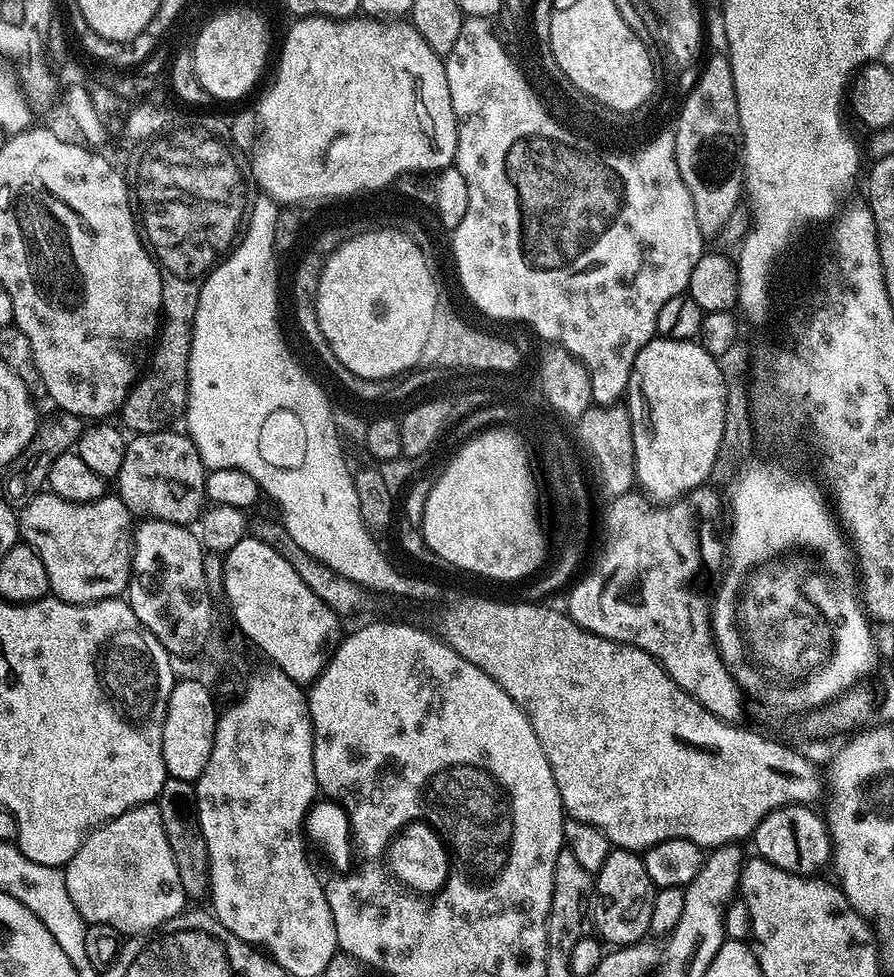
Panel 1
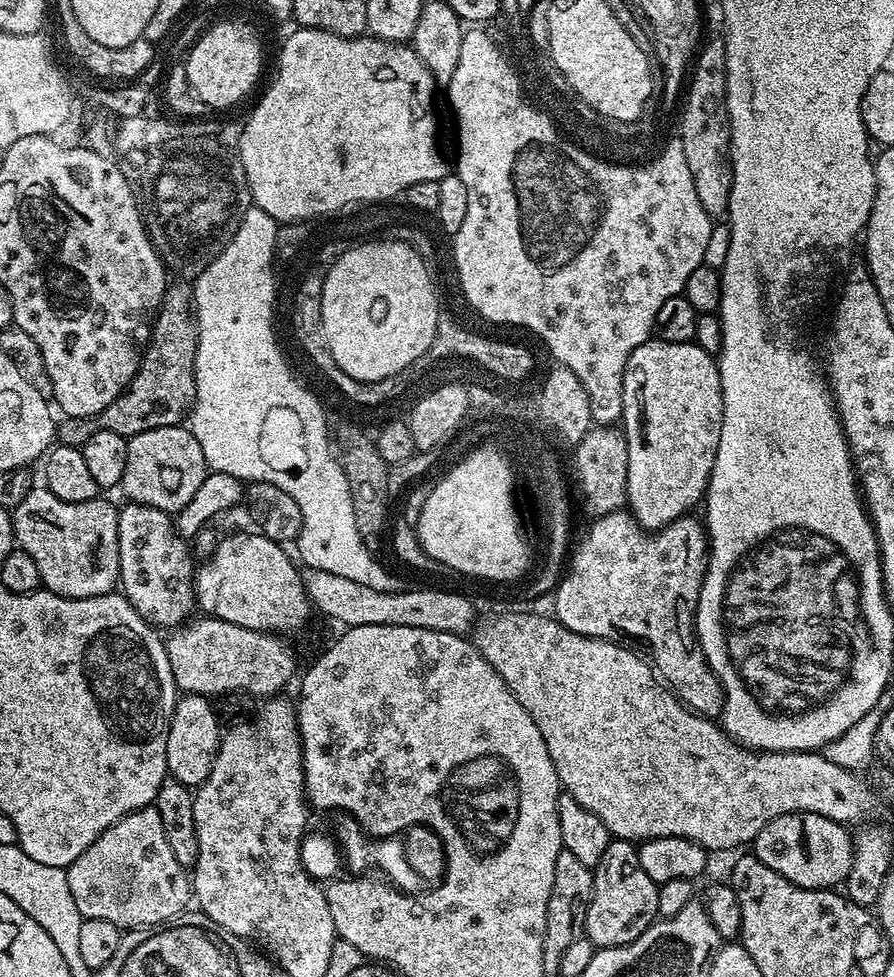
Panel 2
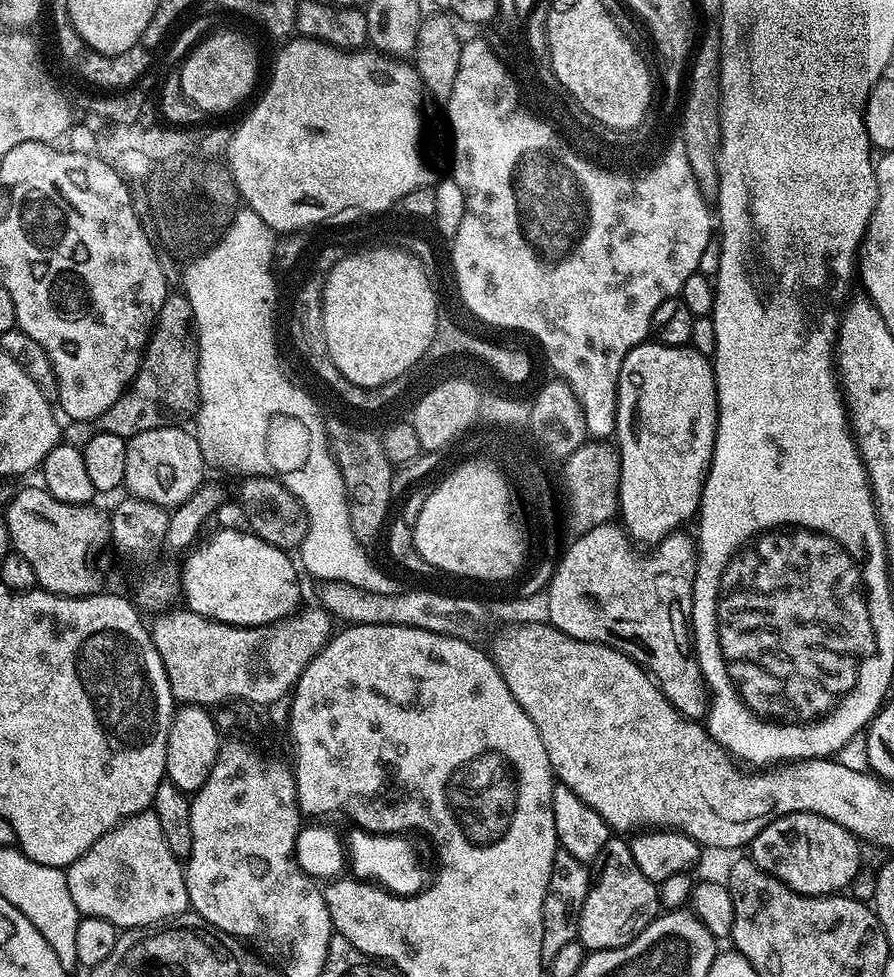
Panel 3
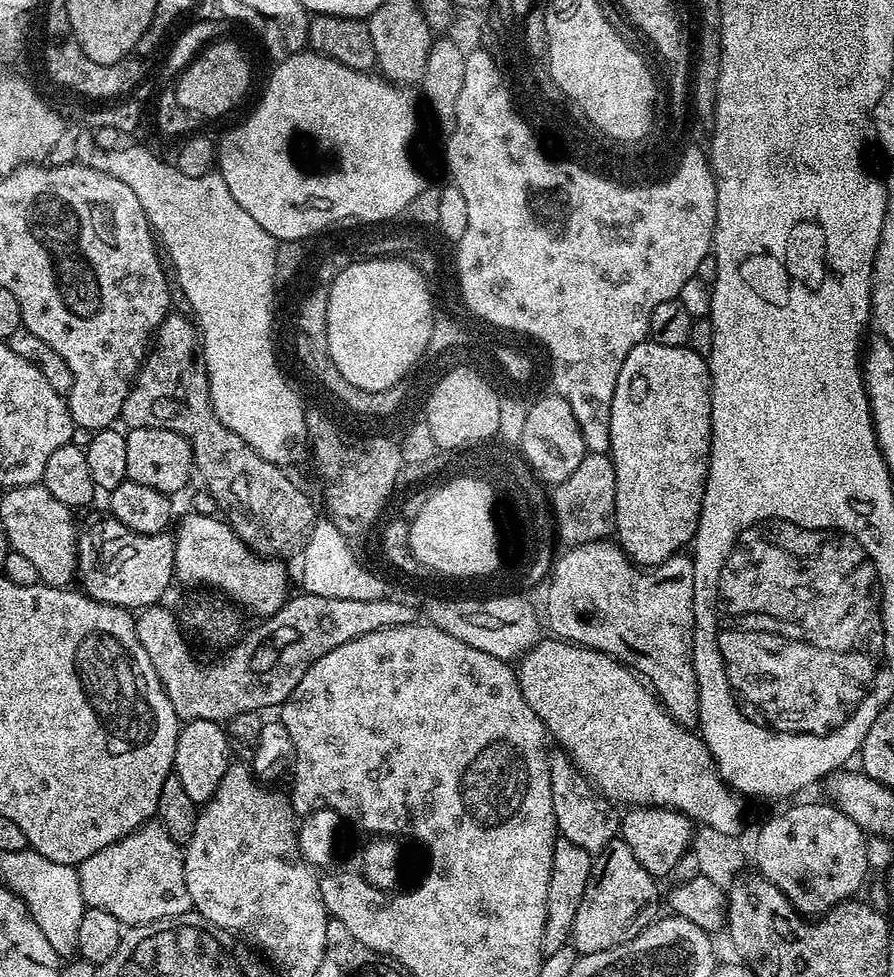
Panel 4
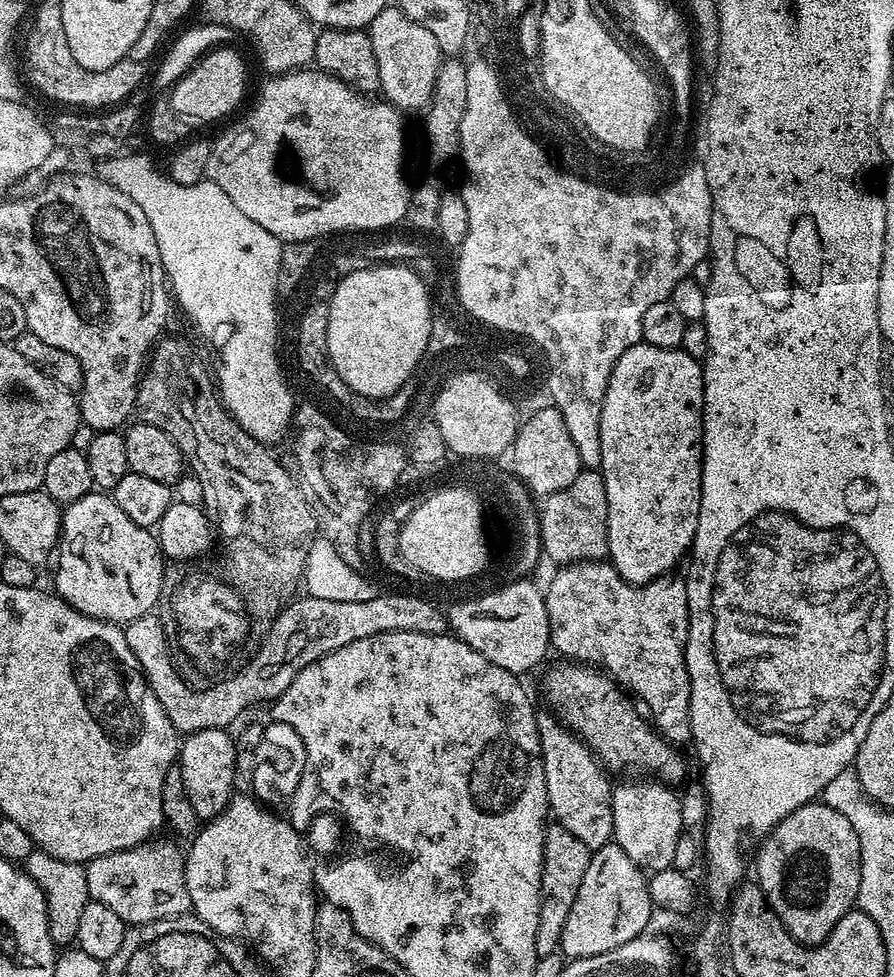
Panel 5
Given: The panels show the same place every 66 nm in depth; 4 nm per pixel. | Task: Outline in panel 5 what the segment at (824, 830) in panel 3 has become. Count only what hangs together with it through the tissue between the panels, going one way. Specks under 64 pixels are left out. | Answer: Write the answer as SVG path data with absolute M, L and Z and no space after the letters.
M823 802L804 804L782 818L782 822L778 822L778 826L765 835L755 856L755 883L760 885L768 905L799 944L815 946L822 943L834 930L834 926L838 926L840 919L853 911L860 885L860 843L858 834L854 834L854 826L850 826L850 822L838 814L838 810Z

